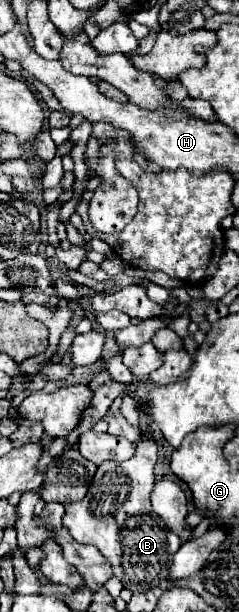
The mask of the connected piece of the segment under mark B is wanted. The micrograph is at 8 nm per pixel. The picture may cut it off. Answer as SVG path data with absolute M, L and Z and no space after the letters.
M138 426L140 452L124 462L102 462L94 474L88 494L80 502L66 502L62 524L80 544L92 544L112 564L114 576L132 592L146 592L168 578L180 538L168 530L164 520L152 512L150 494L154 488L154 464L158 446L150 432Z

